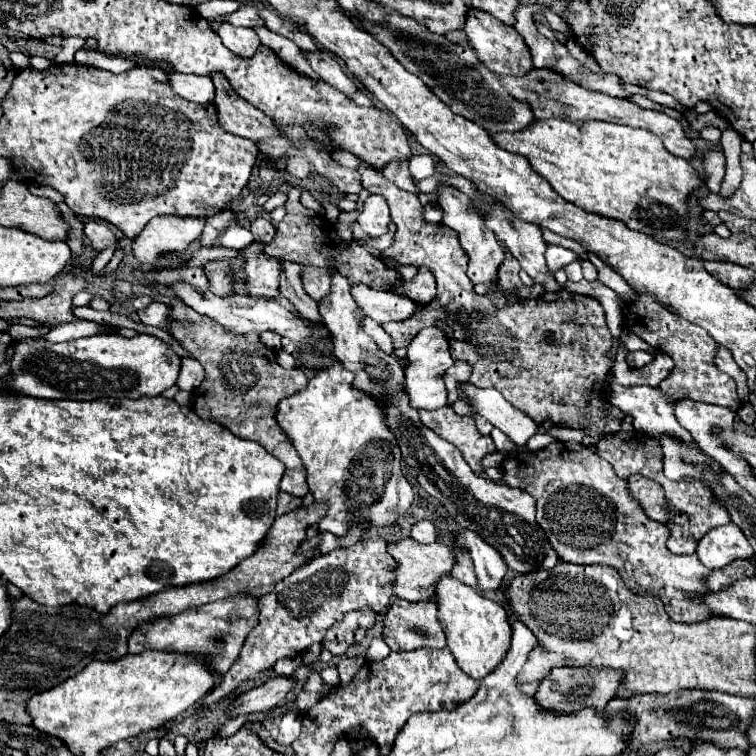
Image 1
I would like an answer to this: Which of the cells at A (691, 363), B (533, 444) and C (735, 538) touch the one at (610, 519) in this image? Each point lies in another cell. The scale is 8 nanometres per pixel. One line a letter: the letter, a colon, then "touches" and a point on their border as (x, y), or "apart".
A: apart
B: touches (540, 449)
C: touches (700, 561)

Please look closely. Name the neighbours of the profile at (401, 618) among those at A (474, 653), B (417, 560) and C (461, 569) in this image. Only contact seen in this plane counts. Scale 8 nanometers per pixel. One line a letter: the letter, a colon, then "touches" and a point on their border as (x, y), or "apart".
A: touches (441, 626)
B: touches (415, 602)
C: apart

